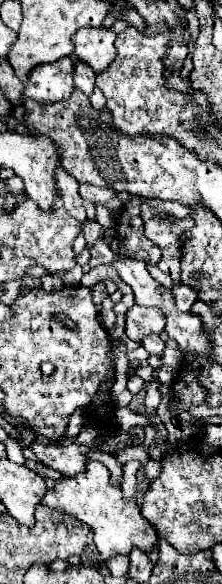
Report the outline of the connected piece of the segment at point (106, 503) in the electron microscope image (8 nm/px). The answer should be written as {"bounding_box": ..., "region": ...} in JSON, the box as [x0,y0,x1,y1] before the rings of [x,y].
{"bounding_box":[42,460,158,560],"region":[[[88,460],[84,472],[68,478],[62,476],[60,480],[56,480],[54,488],[44,494],[42,504],[72,514],[80,522],[88,524],[94,532],[94,544],[104,560],[108,560],[114,554],[130,554],[134,546],[138,546],[144,552],[150,552],[158,542],[154,526],[148,524],[148,520],[144,522],[144,516],[140,514],[136,502],[126,502],[122,498],[122,490],[110,484],[110,472],[102,462]]]}

